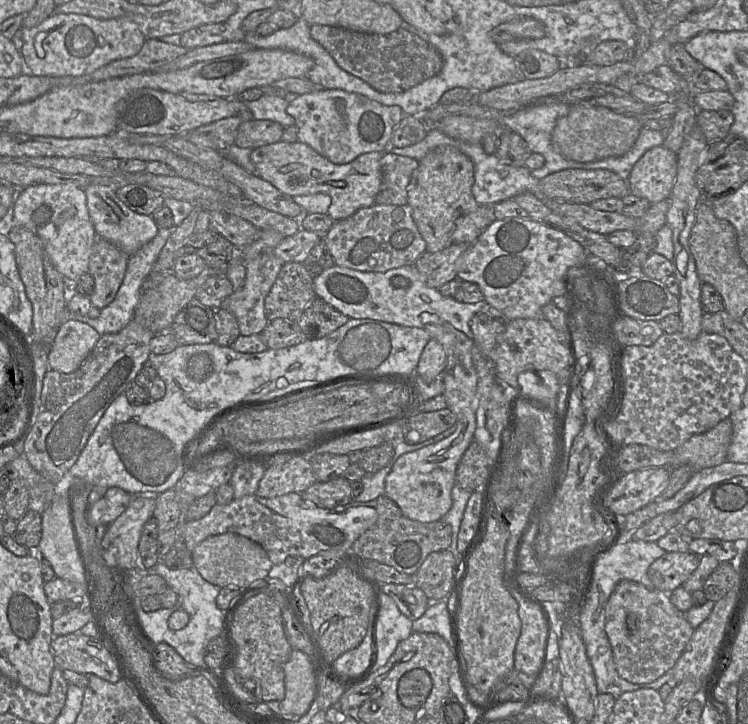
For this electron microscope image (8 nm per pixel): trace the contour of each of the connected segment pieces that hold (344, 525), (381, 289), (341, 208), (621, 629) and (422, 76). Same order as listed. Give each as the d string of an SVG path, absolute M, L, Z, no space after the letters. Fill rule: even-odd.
M289 493L274 498L263 498L257 494L234 499L226 505L216 504L199 520L185 524L185 543L189 551L210 536L234 533L258 543L270 561L282 563L289 556L304 559L325 553L337 556L341 561L361 560L351 551L355 540L377 520L377 501L350 502L343 507L324 509L305 501L298 493Z
M414 264L388 270L386 272L361 272L358 270L334 265L326 269L313 279L316 298L320 298L336 310L352 319L373 319L407 327L424 329L431 338L443 346L446 353L446 367L441 375L444 383L443 396L447 408L456 416L456 431L449 437L422 449L401 455L394 463L385 479L384 494L391 499L401 510L403 515L419 522L435 522L441 520L452 507L451 491L456 484L456 470L465 451L472 443L476 429L477 373L472 360L474 345L473 332L470 322L474 315L484 312L488 316L500 316L502 313L491 307L486 301L475 304L466 304L445 297L438 289L431 288L423 281L423 277Z
M297 140L293 143L279 141L255 148L250 157L256 168L256 175L284 194L291 197L319 193L329 195L331 205L327 214L336 222L375 204L382 183L380 161L384 154L385 152L369 152L347 164L339 165Z
M631 580L619 582L605 608L605 631L617 672L636 684L653 682L670 670L687 647L694 629L685 612L671 602L670 594L649 590Z
M313 24L310 35L342 69L385 93L406 91L437 75L444 65L442 55L434 46L402 26L389 34L371 34Z

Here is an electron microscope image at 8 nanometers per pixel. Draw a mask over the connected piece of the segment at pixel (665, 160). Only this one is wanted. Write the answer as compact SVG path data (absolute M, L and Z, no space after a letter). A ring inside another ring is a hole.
M665 145L656 146L648 151L633 166L628 178L630 193L645 198L650 204L670 197L678 170L678 156Z

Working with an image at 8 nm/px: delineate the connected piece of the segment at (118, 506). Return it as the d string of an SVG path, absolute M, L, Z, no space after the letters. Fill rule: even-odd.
M119 487L96 488L99 495L95 501L90 501L85 511L85 519L95 532L101 532L118 518L129 506L132 495Z

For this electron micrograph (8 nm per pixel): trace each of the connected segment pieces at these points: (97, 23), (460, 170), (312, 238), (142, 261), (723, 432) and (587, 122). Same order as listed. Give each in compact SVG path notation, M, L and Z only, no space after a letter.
M53 13L36 27L21 28L20 54L34 76L87 75L108 63L139 53L147 38L128 18L96 19L81 14Z
M438 146L419 160L408 184L407 193L412 217L427 244L426 251L438 252L451 246L455 221L478 209L480 205L473 196L473 184L472 160L453 146Z
M299 230L295 235L284 238L274 249L274 255L284 263L304 265L310 251L324 236L315 232Z
M173 228L158 229L157 235L150 242L142 246L133 255L129 256L126 272L123 281L119 287L119 290L116 294L116 297L109 305L107 305L106 307L100 310L100 315L96 319L92 319L88 316L75 314L67 309L67 303L71 301L72 297L76 294L76 289L75 289L76 282L64 279L64 298L66 301L65 320L75 319L87 323L92 328L94 328L101 336L104 334L120 332L133 319L135 314L135 309L142 295L143 283L148 278L159 256L159 253L162 250L163 246L165 245L170 234L172 233L172 230Z
M726 418L708 431L691 436L676 448L670 466L665 468L688 465L696 472L722 464L726 461L732 434L732 422Z
M577 103L570 105L569 112L556 121L552 132L552 143L562 156L576 162L593 162L608 157L622 156L633 147L643 123L635 115L622 114L606 107L588 103Z

